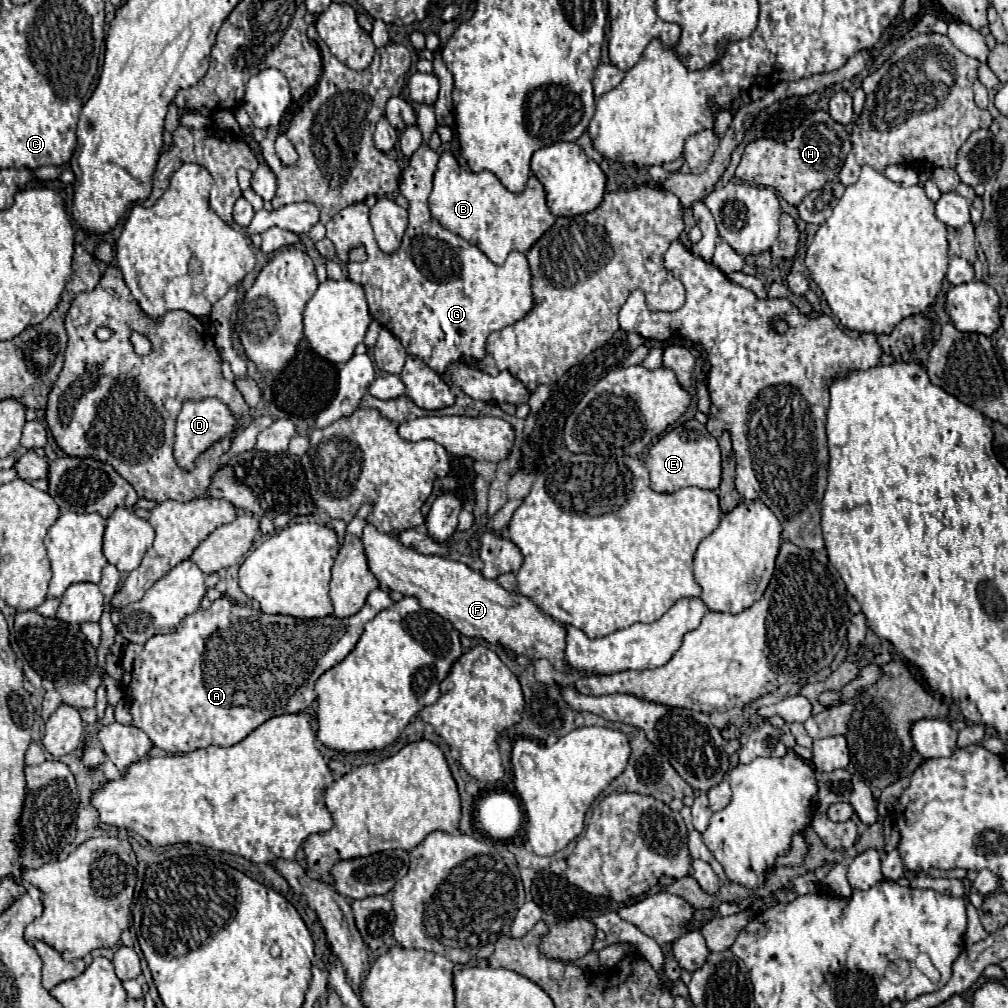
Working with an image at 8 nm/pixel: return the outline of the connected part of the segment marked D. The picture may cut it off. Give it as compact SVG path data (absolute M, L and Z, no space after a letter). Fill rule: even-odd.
M202 398L202 400L186 400L176 422L176 442L174 442L174 460L176 464L190 472L196 468L196 460L210 446L214 446L224 436L230 436L232 430L240 424L240 418L218 398Z

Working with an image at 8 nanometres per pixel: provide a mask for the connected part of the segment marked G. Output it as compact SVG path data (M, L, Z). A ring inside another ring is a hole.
M422 104L418 110L418 128L424 144L412 154L410 164L400 176L400 194L408 200L408 228L400 248L386 254L378 248L368 222L368 206L356 202L340 210L328 224L328 238L336 246L336 256L348 270L348 278L358 282L368 298L370 314L386 326L404 346L406 354L420 356L432 370L442 372L442 364L472 358L484 360L484 342L490 332L516 324L534 308L532 274L524 254L512 252L504 266L492 264L476 246L442 228L430 214L428 196L438 164L438 154L426 146L434 132L434 104ZM362 244L368 252L366 262L350 262L348 250Z

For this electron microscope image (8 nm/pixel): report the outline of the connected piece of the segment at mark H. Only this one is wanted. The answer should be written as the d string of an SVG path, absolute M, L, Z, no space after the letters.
M818 110L808 114L796 128L794 136L786 142L762 136L744 148L740 166L736 168L736 178L742 182L752 182L756 186L774 188L788 204L796 206L808 192L820 190L824 184L832 182L846 154L850 152L850 134L846 128L830 118L828 112Z

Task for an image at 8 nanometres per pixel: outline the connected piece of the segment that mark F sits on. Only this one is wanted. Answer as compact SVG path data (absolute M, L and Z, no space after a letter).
M370 524L364 528L362 542L370 572L380 580L380 584L386 584L390 590L404 596L416 596L424 610L432 610L444 620L450 620L460 634L500 644L514 656L526 656L532 662L546 658L558 672L574 672L564 658L566 626L544 614L530 598L504 590L496 580L486 580L480 572L470 570L458 560L450 560L446 556L424 556L406 548L400 540L378 532Z

